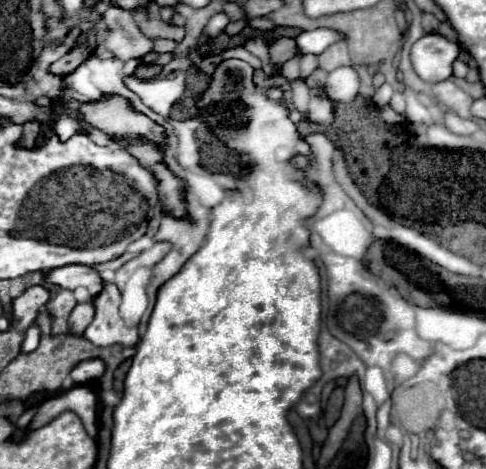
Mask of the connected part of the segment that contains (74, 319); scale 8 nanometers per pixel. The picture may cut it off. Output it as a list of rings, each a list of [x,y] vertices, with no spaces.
[[[79,303],[73,309],[71,317],[69,317],[69,329],[71,329],[71,333],[73,335],[83,335],[83,331],[91,323],[93,315],[95,315],[95,309],[91,307],[91,303]]]

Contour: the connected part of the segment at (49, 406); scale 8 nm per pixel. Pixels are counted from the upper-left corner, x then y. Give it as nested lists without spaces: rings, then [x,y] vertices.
[[[73,387],[65,393],[59,393],[51,399],[47,399],[27,425],[27,431],[35,431],[55,417],[59,417],[63,411],[73,411],[81,417],[87,433],[91,437],[97,435],[97,395],[93,393],[91,387]]]

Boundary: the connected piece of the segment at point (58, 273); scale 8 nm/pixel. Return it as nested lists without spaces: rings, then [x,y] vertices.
[[[65,265],[65,267],[49,269],[45,271],[45,281],[69,291],[77,287],[85,287],[91,293],[91,297],[95,297],[103,289],[99,273],[87,265]]]

